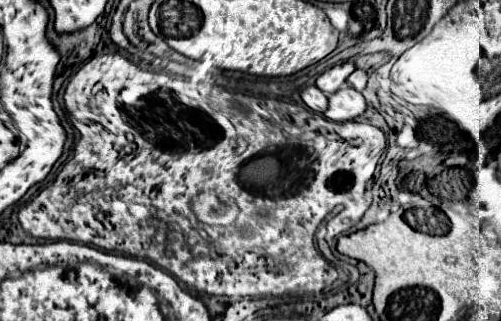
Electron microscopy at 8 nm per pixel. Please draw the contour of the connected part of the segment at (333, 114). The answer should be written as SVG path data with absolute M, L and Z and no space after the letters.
M343 85L339 91L329 95L329 107L323 113L331 121L351 121L367 109L363 95L349 85Z

